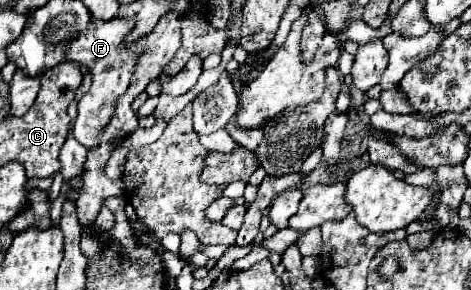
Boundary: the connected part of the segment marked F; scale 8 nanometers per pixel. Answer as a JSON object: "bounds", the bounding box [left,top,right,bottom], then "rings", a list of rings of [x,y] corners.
{"bounds":[65,17,139,147],"rings":[[[113,17],[109,21],[103,19],[93,19],[89,21],[89,25],[81,31],[81,35],[77,39],[73,39],[65,51],[65,59],[67,61],[75,61],[79,65],[87,65],[89,73],[93,77],[91,83],[91,91],[87,95],[81,97],[79,101],[79,115],[75,119],[75,129],[73,135],[79,143],[83,143],[85,147],[99,147],[101,143],[101,133],[103,129],[109,125],[111,117],[115,115],[115,105],[117,99],[127,91],[129,83],[131,83],[131,75],[137,63],[139,53],[131,51],[131,45],[125,45],[125,37],[135,29],[135,21],[129,19],[119,19]]]}

